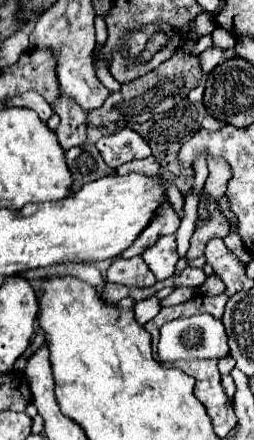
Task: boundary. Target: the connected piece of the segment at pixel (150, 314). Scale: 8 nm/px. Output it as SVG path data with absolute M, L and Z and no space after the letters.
M150 296L150 298L146 298L146 300L140 300L140 302L136 302L136 306L134 306L134 314L136 314L136 320L140 322L140 324L146 324L148 320L152 320L158 312L160 312L160 300L156 298L156 296Z

